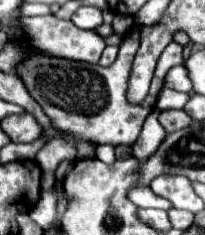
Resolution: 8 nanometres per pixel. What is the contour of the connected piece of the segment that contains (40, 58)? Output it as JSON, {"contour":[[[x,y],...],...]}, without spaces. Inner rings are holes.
{"contour":[[[134,26],[128,32],[128,40],[122,42],[116,62],[108,68],[104,68],[100,64],[86,64],[86,62],[64,60],[58,56],[46,56],[42,52],[34,52],[34,50],[30,50],[30,56],[26,56],[16,66],[18,76],[22,78],[30,96],[42,106],[42,110],[50,118],[52,126],[56,130],[60,130],[60,138],[50,140],[36,154],[36,164],[42,170],[54,170],[62,160],[74,160],[74,156],[76,156],[74,146],[80,140],[90,142],[90,144],[114,144],[114,146],[118,146],[118,144],[132,146],[138,140],[142,124],[144,124],[146,116],[154,110],[158,94],[164,86],[166,72],[172,66],[182,64],[184,58],[182,58],[180,44],[176,44],[176,42],[168,44],[158,60],[146,100],[140,104],[130,104],[126,98],[126,90],[128,90],[128,78],[130,78],[132,60],[134,60],[136,50],[138,50],[138,28]]]}

